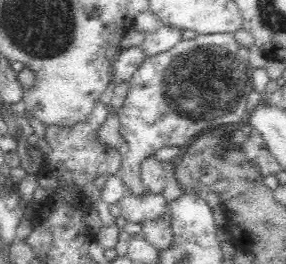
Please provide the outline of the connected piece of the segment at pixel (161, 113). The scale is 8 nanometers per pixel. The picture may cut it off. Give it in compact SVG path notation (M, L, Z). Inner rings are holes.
M234 33L199 34L193 39L183 39L174 47L147 57L130 77L126 100L116 115L119 129L125 140L127 151L122 155L121 169L124 185L129 193L142 195L146 186L140 176L140 165L162 147L186 147L194 138L207 129L220 125L242 122L247 113L247 99L252 91L252 72L248 48L234 39Z

